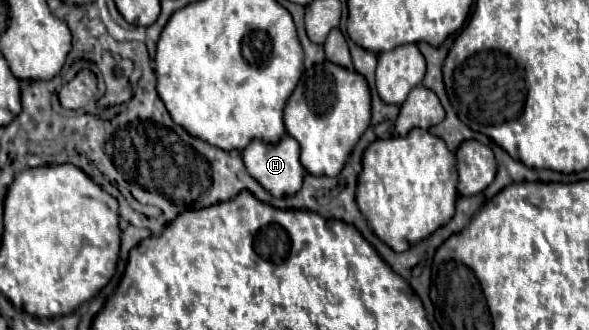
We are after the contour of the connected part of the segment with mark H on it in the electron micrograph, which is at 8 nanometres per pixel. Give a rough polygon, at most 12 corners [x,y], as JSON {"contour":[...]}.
{"contour":[[284,134],[276,144],[252,140],[244,166],[272,196],[302,186],[300,144]]}

